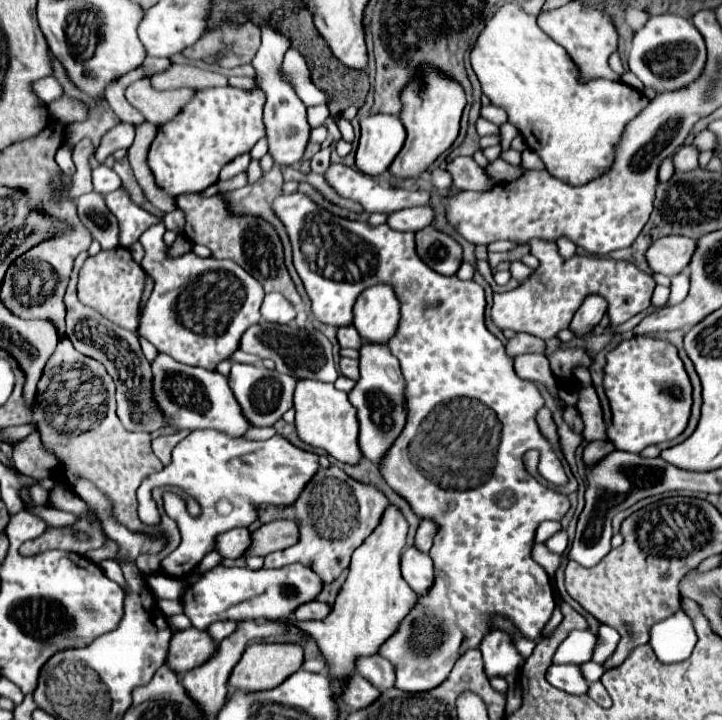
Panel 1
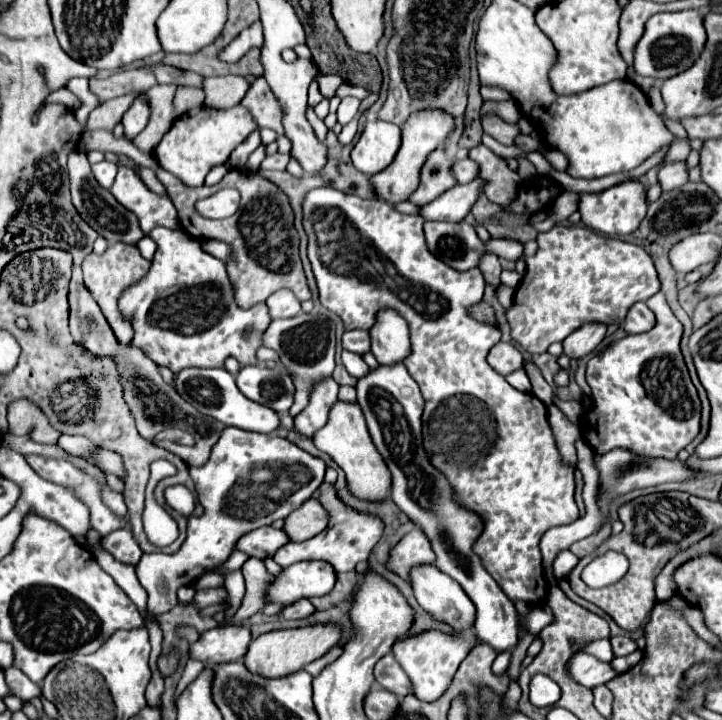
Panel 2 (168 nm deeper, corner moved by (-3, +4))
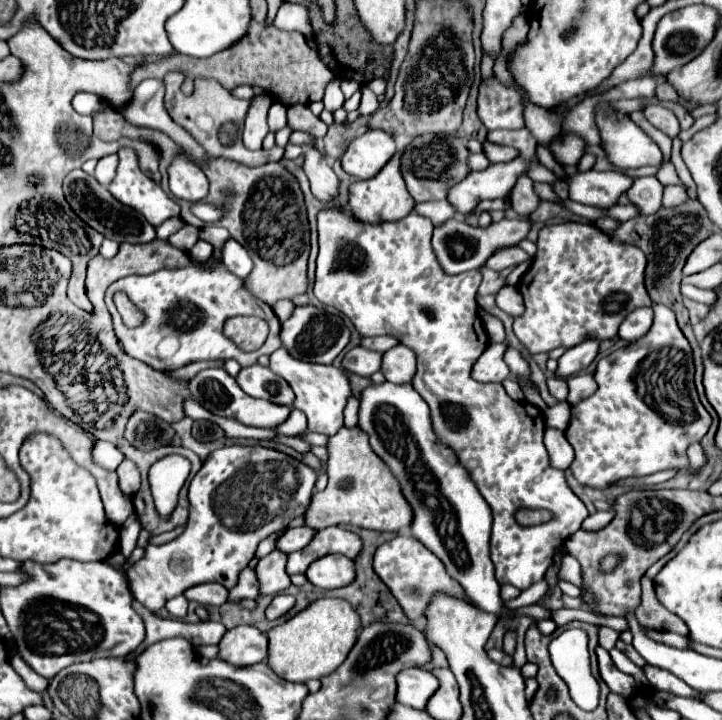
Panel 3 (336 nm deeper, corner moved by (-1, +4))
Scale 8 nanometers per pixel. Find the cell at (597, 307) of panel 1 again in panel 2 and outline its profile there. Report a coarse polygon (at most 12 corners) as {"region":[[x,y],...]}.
{"region":[[588,323],[566,337],[564,355],[582,359],[598,347],[606,325]]}

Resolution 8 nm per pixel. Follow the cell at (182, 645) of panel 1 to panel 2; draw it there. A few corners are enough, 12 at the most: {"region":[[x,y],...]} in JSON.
{"region":[[244,625],[200,635],[190,657],[204,665],[238,661],[252,641]]}

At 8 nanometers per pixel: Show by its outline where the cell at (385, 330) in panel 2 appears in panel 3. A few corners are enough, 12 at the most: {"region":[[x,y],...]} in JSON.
{"region":[[406,345],[382,353],[386,381],[410,383],[416,355]]}

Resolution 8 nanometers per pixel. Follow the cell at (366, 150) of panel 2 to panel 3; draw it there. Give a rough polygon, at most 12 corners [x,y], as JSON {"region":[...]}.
{"region":[[370,129],[348,145],[342,167],[370,179],[390,161],[394,137]]}

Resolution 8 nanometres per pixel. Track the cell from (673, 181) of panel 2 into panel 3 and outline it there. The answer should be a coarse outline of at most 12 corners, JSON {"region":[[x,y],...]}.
{"region":[[640,177],[628,189],[642,215],[662,207],[664,185]]}

